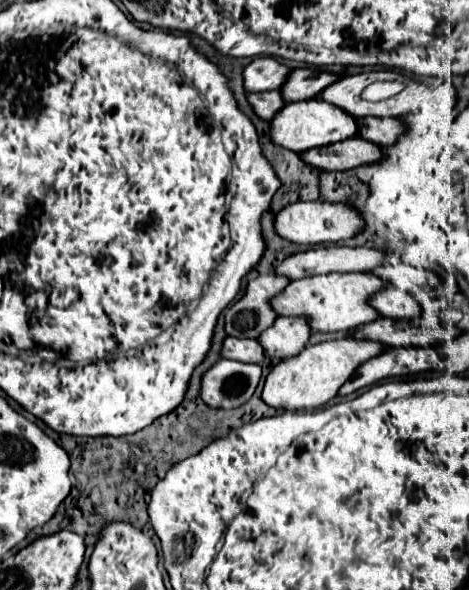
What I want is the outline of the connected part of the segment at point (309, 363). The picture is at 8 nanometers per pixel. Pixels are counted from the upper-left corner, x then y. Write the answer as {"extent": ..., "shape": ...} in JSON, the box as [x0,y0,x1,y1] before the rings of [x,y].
{"extent":[263,338,383,410],"shape":[[[341,338],[341,340],[329,340],[315,346],[305,346],[301,354],[279,362],[265,378],[263,388],[263,400],[267,406],[273,406],[277,410],[313,410],[327,404],[331,398],[337,396],[343,382],[353,374],[353,370],[367,362],[369,358],[383,352],[383,346],[369,340],[353,340],[353,338]]]}

